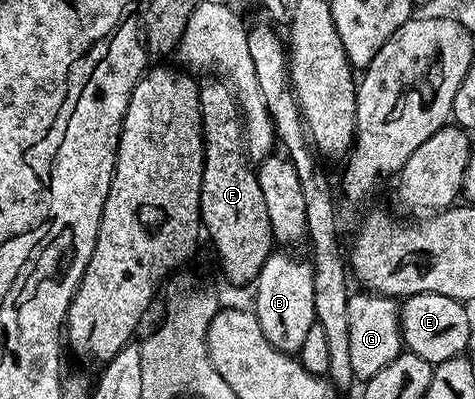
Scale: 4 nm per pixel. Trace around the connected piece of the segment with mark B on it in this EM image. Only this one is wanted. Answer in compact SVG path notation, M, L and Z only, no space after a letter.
M273 252L265 260L261 272L255 277L255 306L253 313L265 332L265 340L281 352L298 355L301 344L305 344L305 335L309 328L316 326L313 308L313 272L306 257L294 258L291 254Z

